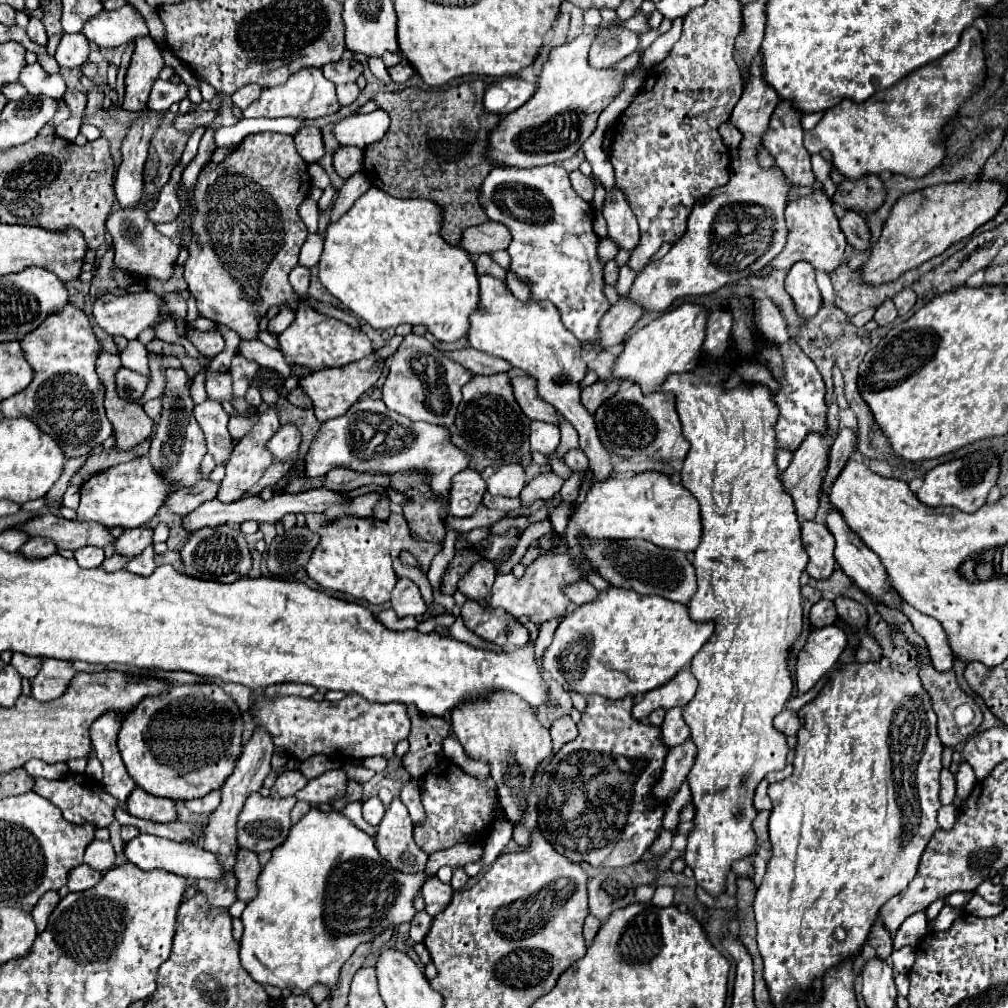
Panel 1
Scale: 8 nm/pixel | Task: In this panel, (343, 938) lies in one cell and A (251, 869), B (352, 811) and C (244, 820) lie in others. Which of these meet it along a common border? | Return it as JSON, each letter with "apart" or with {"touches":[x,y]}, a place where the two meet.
{"A":{"touches":[256,886]},"B":{"touches":[350,820]},"C":{"touches":[284,840]}}

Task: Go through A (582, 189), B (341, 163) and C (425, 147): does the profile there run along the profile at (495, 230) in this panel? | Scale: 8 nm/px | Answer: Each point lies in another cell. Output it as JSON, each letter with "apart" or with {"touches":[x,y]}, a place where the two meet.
{"A":"apart","B":"apart","C":{"touches":[472,226]}}

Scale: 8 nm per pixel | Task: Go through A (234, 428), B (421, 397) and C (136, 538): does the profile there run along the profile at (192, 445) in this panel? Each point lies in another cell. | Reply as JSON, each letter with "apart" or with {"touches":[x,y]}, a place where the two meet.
{"A":"apart","B":"apart","C":"apart"}

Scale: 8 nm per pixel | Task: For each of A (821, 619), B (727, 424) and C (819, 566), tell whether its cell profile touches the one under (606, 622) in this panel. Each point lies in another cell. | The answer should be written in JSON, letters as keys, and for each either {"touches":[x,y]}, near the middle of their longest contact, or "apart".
{"A":"apart","B":{"touches":[700,621]},"C":"apart"}

